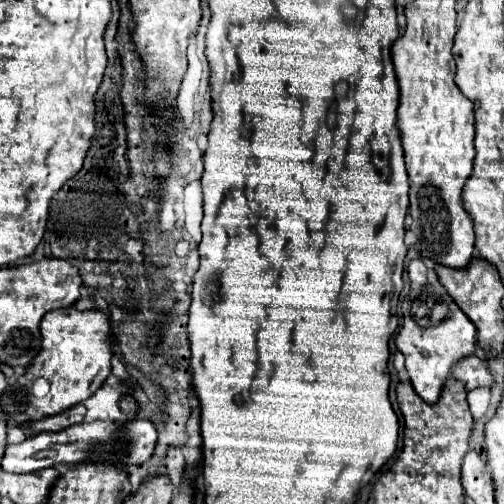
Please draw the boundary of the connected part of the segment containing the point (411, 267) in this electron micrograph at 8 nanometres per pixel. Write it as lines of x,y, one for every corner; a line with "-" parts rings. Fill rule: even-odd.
412,260
408,264
408,276
410,276
410,282
416,282
416,284
426,284
426,266
422,260

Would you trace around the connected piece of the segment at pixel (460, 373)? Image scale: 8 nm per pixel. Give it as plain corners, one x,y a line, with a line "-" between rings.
474,354
462,358
458,364
452,368
452,376
460,380
466,390
474,390
480,386
492,386
492,372
488,368
488,360
478,358

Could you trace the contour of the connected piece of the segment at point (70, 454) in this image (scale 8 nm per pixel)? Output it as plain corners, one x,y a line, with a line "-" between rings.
130,420
130,422
92,422
92,424
74,424
60,432
42,432
34,438
24,440
22,444
6,446
6,454
2,458
2,468
6,472
36,472
42,468
58,466
58,464
76,464
86,458
110,458
120,464
144,464
156,446
156,428
150,420

